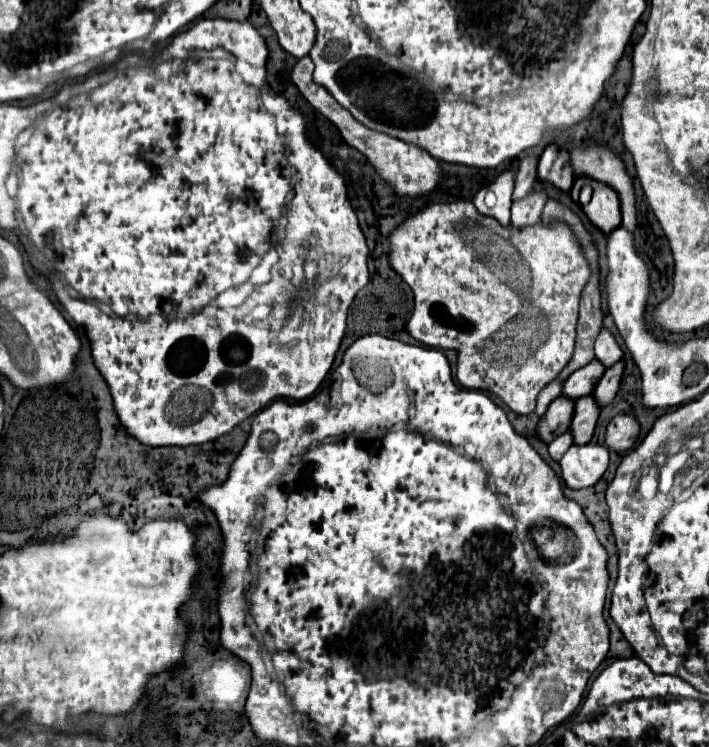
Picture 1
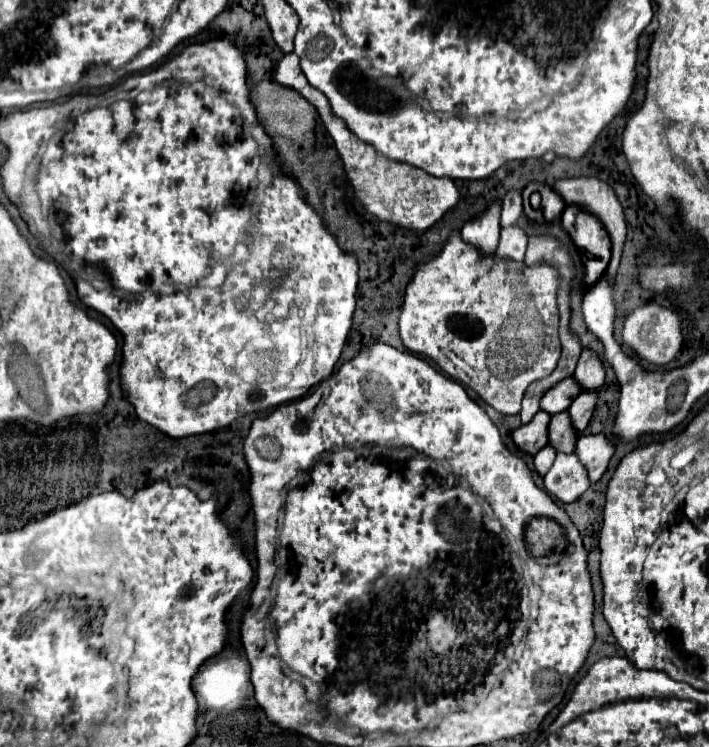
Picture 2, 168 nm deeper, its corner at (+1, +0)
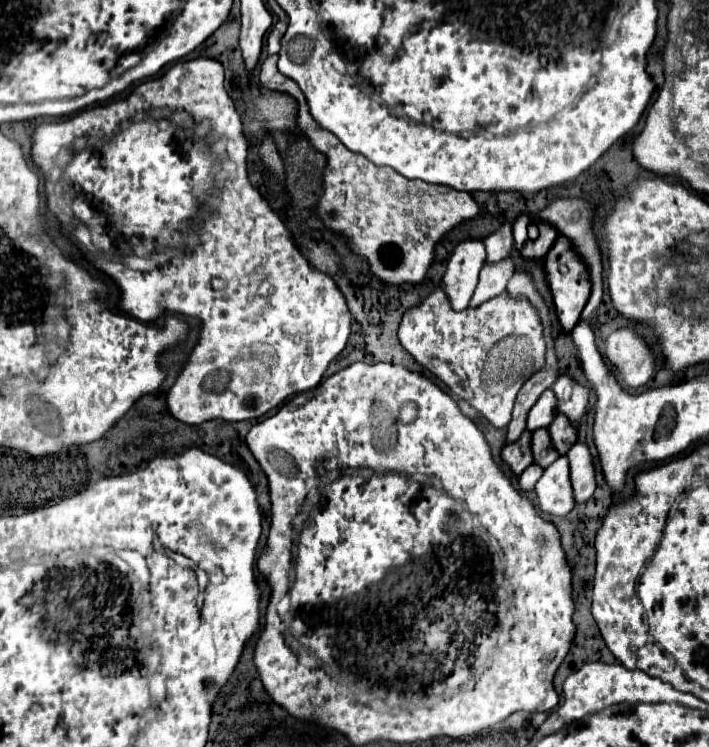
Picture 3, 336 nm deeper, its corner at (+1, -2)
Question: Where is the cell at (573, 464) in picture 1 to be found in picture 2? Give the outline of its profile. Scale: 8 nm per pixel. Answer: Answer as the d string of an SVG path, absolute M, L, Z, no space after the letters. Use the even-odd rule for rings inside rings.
M558 454L552 468L544 476L544 488L550 496L564 504L576 502L590 486L586 468L576 460L576 454Z

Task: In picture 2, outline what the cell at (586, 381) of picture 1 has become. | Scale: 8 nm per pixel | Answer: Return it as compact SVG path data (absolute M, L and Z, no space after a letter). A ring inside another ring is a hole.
M566 378L562 382L558 382L556 386L552 386L544 396L542 396L542 404L540 410L548 412L548 414L556 414L556 412L564 412L568 410L568 406L572 404L572 400L580 394L580 386L576 384L574 378Z

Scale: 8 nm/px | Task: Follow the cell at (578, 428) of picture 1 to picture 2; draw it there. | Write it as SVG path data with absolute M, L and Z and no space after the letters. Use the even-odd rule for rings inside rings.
M560 412L560 414L554 414L550 418L550 424L548 424L548 444L552 448L556 448L556 452L564 452L564 454L572 454L574 452L574 446L576 446L576 432L570 424L570 418L568 418L568 412Z

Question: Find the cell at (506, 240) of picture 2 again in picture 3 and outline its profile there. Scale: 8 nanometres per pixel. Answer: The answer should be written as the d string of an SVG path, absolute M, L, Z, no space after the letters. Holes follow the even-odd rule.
M504 258L500 262L486 264L480 272L480 282L476 286L470 306L478 306L478 304L486 302L488 298L494 298L496 294L504 292L512 274L514 274L514 260L512 258Z

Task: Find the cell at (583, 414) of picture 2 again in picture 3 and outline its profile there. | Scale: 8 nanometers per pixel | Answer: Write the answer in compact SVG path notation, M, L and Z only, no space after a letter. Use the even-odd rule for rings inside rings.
M556 414L554 422L550 424L550 434L552 434L552 444L560 454L566 454L568 448L578 440L576 426L572 426L564 414Z

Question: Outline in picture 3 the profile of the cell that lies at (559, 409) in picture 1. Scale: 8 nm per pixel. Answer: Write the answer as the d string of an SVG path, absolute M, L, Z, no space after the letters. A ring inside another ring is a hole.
M526 430L516 442L506 444L502 450L502 458L514 474L522 474L524 468L532 464L532 432Z

